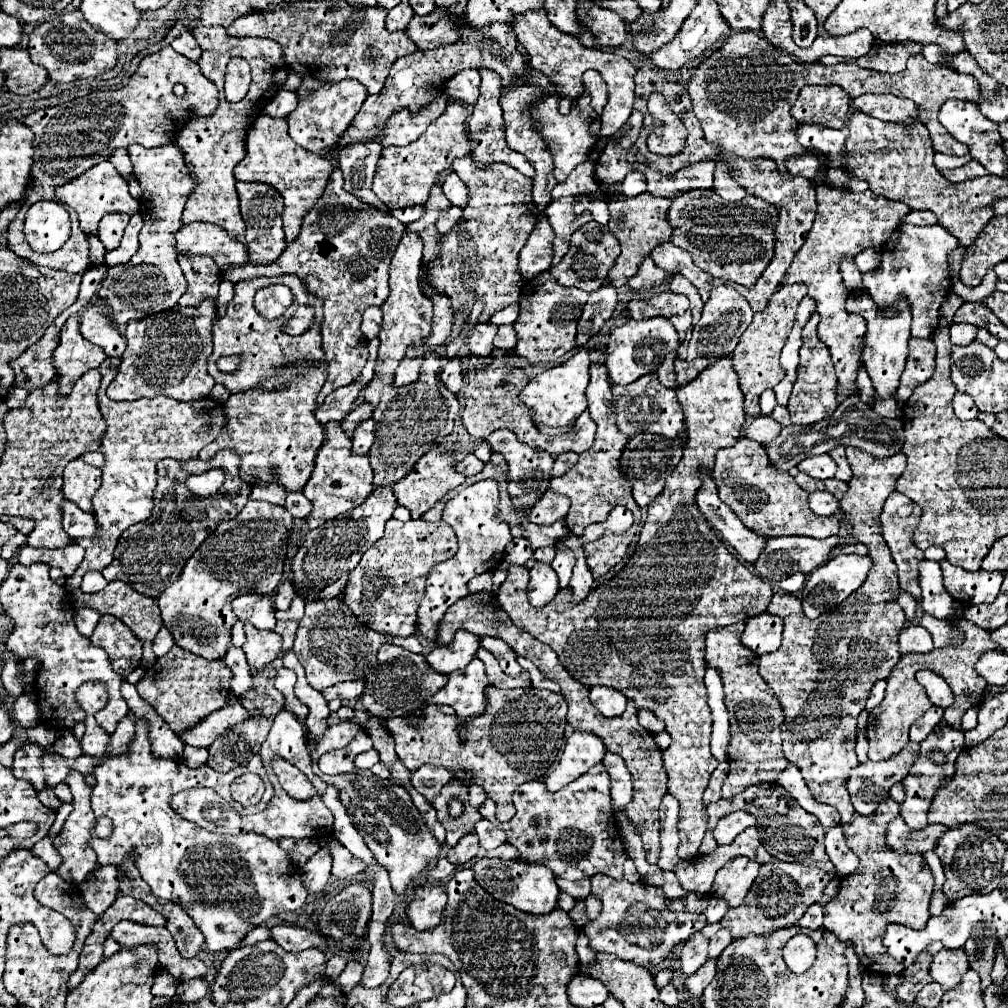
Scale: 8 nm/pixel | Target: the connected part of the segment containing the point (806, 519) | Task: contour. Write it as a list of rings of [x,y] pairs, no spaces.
[[[739,440],[731,448],[717,450],[711,476],[717,482],[719,498],[739,516],[739,520],[749,530],[761,536],[829,538],[839,532],[837,518],[813,514],[807,506],[809,492],[799,488],[789,472],[777,468],[769,460],[765,446],[755,440]]]

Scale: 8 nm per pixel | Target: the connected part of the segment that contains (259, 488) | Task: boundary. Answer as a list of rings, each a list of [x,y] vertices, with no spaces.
[[[267,482],[267,484],[255,484],[251,490],[251,500],[265,500],[271,504],[283,504],[283,486],[279,486],[277,482]]]

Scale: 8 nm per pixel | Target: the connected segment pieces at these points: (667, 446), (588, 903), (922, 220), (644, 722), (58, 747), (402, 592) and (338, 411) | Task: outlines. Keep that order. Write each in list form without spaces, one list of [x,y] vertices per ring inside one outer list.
[[[637,434],[625,444],[623,454],[619,458],[619,466],[621,466],[623,478],[633,488],[635,502],[641,508],[647,508],[653,502],[653,498],[663,490],[665,478],[679,464],[681,454],[683,454],[683,450],[681,450],[679,442],[671,442],[671,438],[663,438],[663,436],[657,436],[657,434],[655,436],[653,434]]]
[[[587,896],[583,902],[585,902],[585,912],[587,912],[587,918],[589,918],[589,920],[595,920],[595,918],[599,916],[599,910],[601,910],[599,900],[597,900],[595,896]]]
[[[911,210],[907,216],[903,216],[901,224],[909,224],[909,222],[917,226],[925,226],[925,224],[935,224],[937,218],[927,210]]]
[[[639,710],[639,724],[651,734],[659,734],[665,730],[665,724],[661,720],[657,720],[649,710]]]
[[[59,730],[57,734],[57,740],[53,744],[55,752],[65,756],[65,758],[79,758],[83,752],[81,752],[81,744],[79,740],[73,736],[71,730]]]
[[[387,520],[385,534],[363,554],[361,562],[349,574],[345,586],[345,604],[353,614],[375,632],[393,636],[411,636],[417,630],[417,608],[425,596],[425,580],[429,570],[457,552],[457,538],[447,522]]]
[[[378,337],[373,338],[367,342],[367,349],[369,352],[369,358],[363,372],[359,374],[359,378],[347,386],[341,386],[341,388],[335,388],[331,394],[327,394],[323,406],[319,406],[319,410],[315,412],[315,418],[323,424],[323,422],[329,422],[329,420],[337,420],[341,422],[347,412],[353,408],[353,402],[357,400],[359,392],[369,384],[369,380],[373,378],[373,364],[375,364],[375,358],[378,358],[378,349],[380,340]]]

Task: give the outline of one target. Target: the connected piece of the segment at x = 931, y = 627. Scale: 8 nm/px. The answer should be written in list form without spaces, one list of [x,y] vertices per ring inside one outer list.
[[[923,614],[919,624],[931,632],[935,646],[947,646],[947,642],[957,642],[957,638],[961,638],[961,634],[957,630],[953,630],[951,622],[947,622],[947,620],[937,620],[935,616]]]

